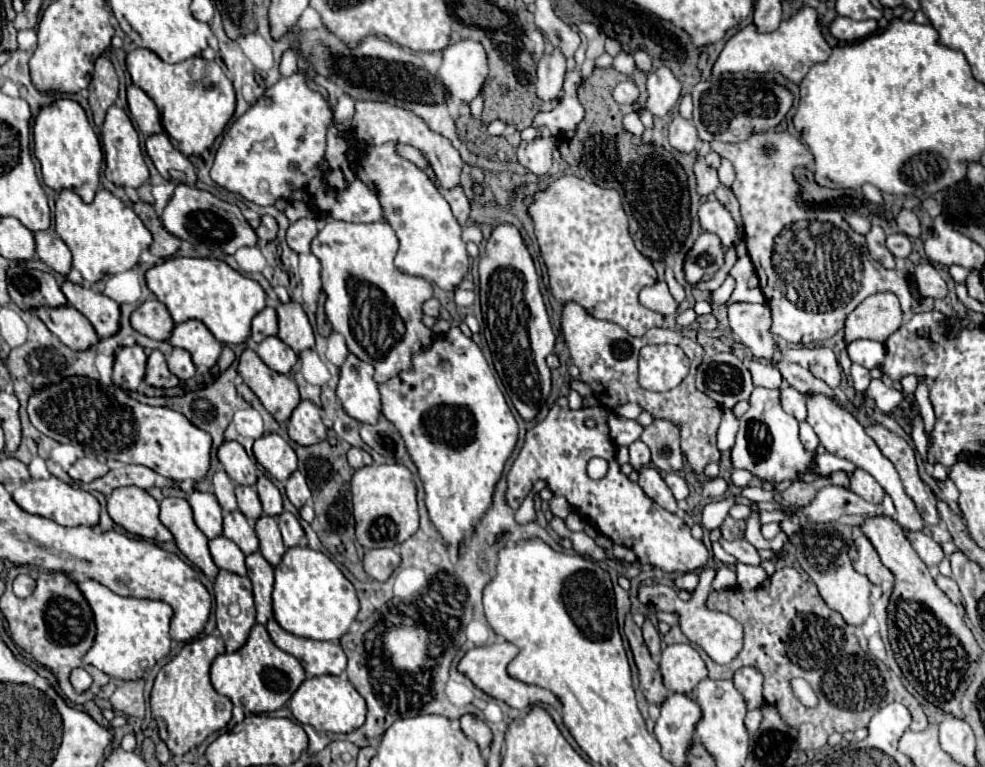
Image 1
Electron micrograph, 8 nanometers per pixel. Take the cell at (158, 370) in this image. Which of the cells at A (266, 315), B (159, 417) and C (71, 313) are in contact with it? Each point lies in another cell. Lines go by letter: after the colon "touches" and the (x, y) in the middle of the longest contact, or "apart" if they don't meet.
A: apart
B: apart
C: apart

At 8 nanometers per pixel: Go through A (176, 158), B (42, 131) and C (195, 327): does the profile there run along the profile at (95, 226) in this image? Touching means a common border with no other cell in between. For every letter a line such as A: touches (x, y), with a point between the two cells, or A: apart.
A: apart
B: touches (80, 196)
C: apart

